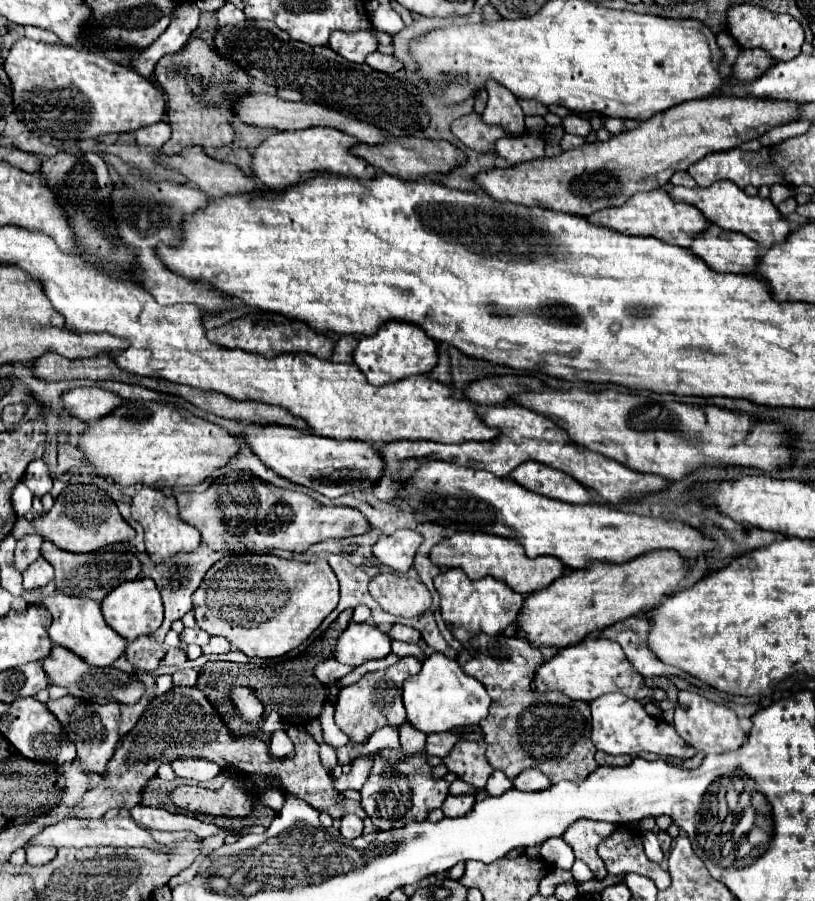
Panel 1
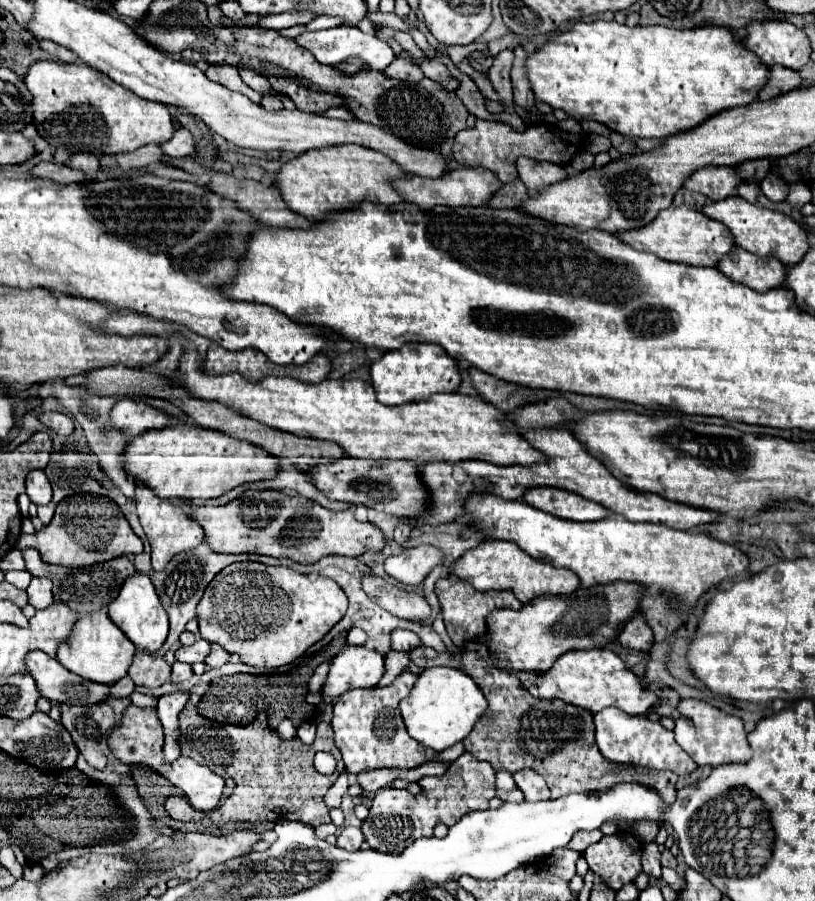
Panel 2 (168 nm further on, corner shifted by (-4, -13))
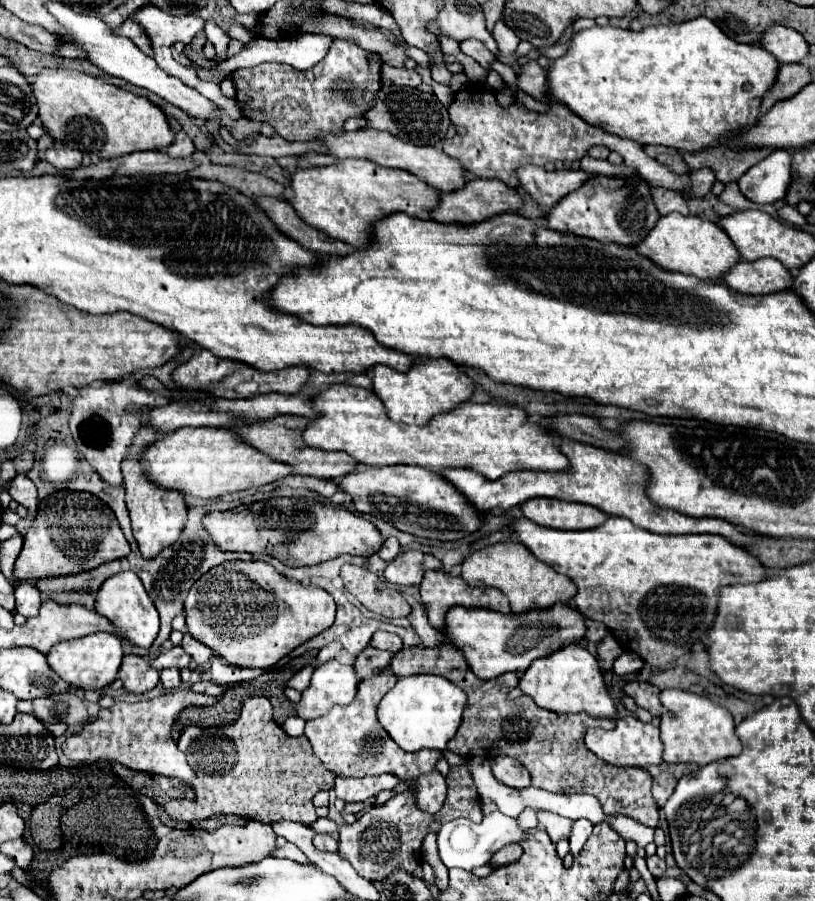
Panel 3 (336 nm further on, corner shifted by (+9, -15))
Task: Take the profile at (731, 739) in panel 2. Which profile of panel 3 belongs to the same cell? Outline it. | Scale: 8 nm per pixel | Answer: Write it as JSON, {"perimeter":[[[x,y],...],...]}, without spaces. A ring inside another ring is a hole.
{"perimeter":[[[683,689],[661,691],[661,705],[665,707],[659,725],[661,741],[663,741],[663,761],[707,765],[741,753],[741,741],[733,731],[735,729],[733,717],[725,707],[713,703],[707,697]]]}

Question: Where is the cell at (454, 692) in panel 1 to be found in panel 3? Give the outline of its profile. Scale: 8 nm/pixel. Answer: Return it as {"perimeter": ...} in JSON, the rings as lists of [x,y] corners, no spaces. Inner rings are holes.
{"perimeter":[[[439,675],[399,677],[397,685],[381,699],[377,707],[377,719],[381,727],[393,737],[393,741],[409,753],[421,749],[443,751],[447,741],[459,729],[465,697],[467,695],[455,683]]]}

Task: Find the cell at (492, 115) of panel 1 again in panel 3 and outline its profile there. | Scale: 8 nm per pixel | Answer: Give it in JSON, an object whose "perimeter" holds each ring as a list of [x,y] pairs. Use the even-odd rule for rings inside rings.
{"perimeter":[[[467,39],[465,43],[461,43],[461,51],[463,51],[465,55],[473,57],[475,61],[479,61],[479,65],[485,67],[485,69],[489,69],[489,63],[495,59],[495,57],[487,51],[487,47],[485,47],[481,41],[477,41],[477,39]]]}

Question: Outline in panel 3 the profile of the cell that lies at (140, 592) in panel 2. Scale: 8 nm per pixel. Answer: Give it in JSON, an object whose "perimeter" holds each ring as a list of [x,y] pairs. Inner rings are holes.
{"perimeter":[[[121,571],[121,573],[109,577],[101,585],[101,591],[97,593],[97,599],[95,599],[95,611],[99,615],[107,617],[117,627],[119,637],[129,639],[139,647],[151,647],[151,643],[155,641],[155,637],[159,633],[159,613],[153,605],[153,601],[149,599],[141,579],[133,571]]]}

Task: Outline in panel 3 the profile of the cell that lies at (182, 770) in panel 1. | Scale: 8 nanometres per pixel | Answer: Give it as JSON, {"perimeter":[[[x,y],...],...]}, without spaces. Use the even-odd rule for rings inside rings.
{"perimeter":[[[175,691],[159,695],[151,701],[125,703],[115,701],[113,707],[101,709],[93,721],[83,725],[83,729],[63,743],[63,753],[69,759],[93,763],[99,759],[117,761],[133,771],[145,771],[153,775],[177,777],[179,781],[193,785],[193,771],[185,755],[177,749],[177,743],[171,739],[171,727],[175,717],[187,707],[211,707],[219,703],[219,697],[201,695],[195,691]]]}

